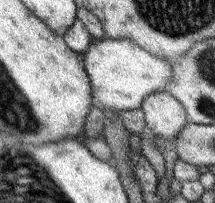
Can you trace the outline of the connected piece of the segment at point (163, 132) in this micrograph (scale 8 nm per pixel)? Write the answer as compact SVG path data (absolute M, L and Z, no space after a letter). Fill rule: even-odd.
M154 92L141 105L147 132L174 141L189 121L184 106L168 92Z

